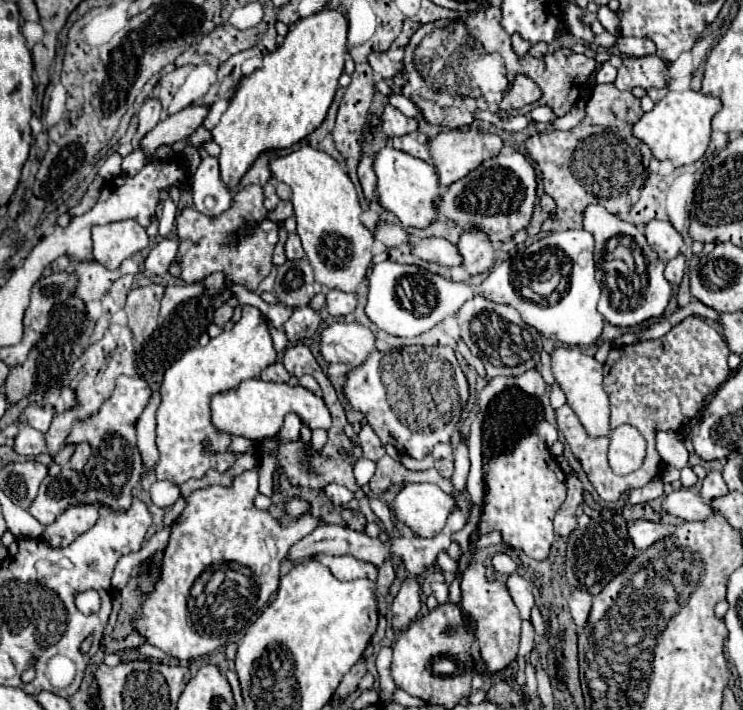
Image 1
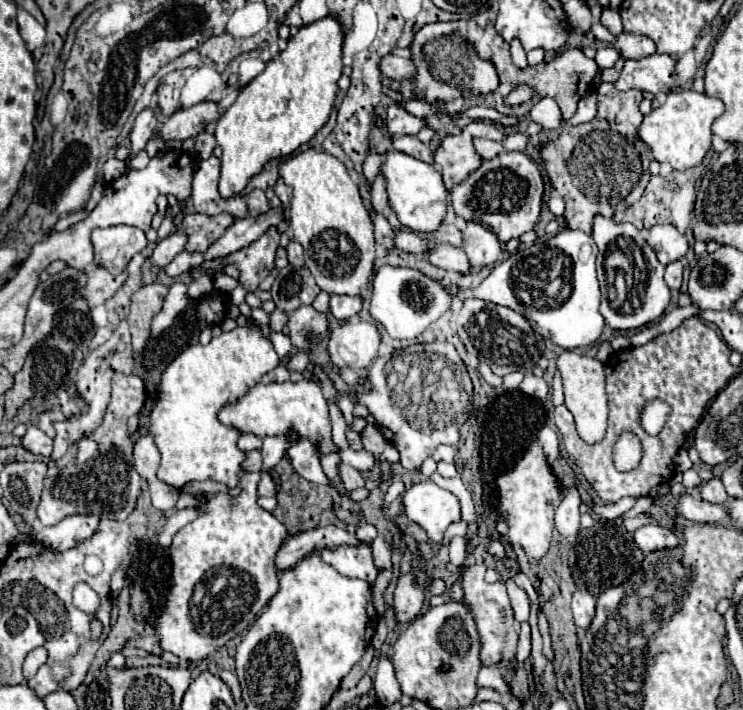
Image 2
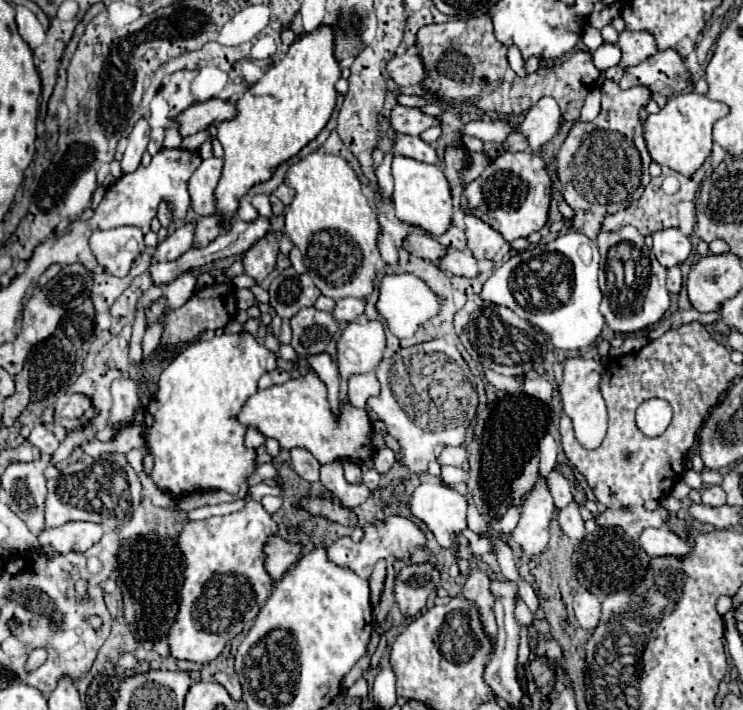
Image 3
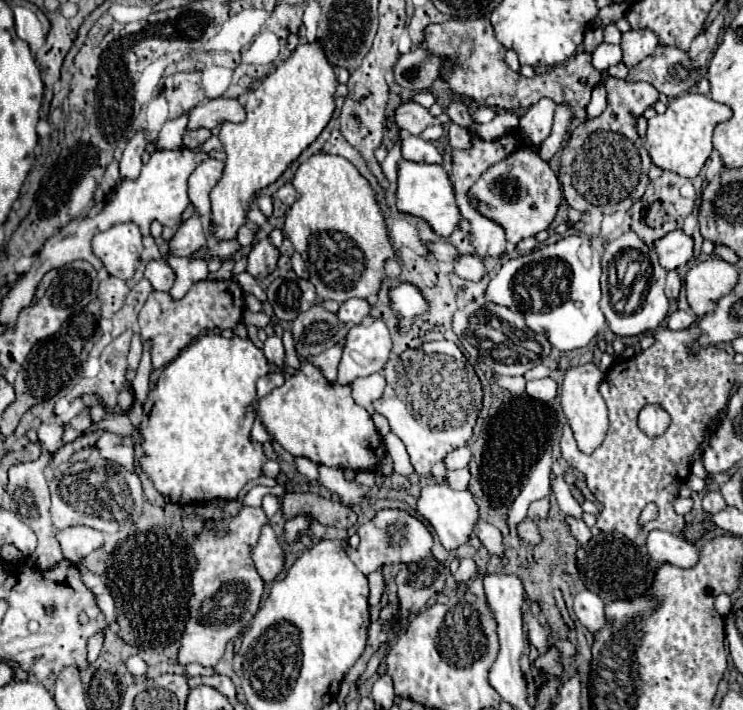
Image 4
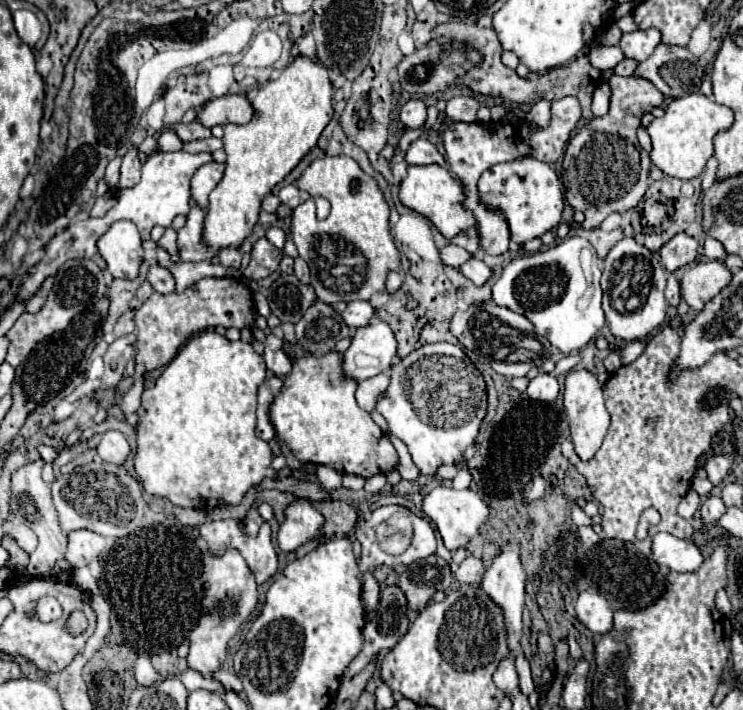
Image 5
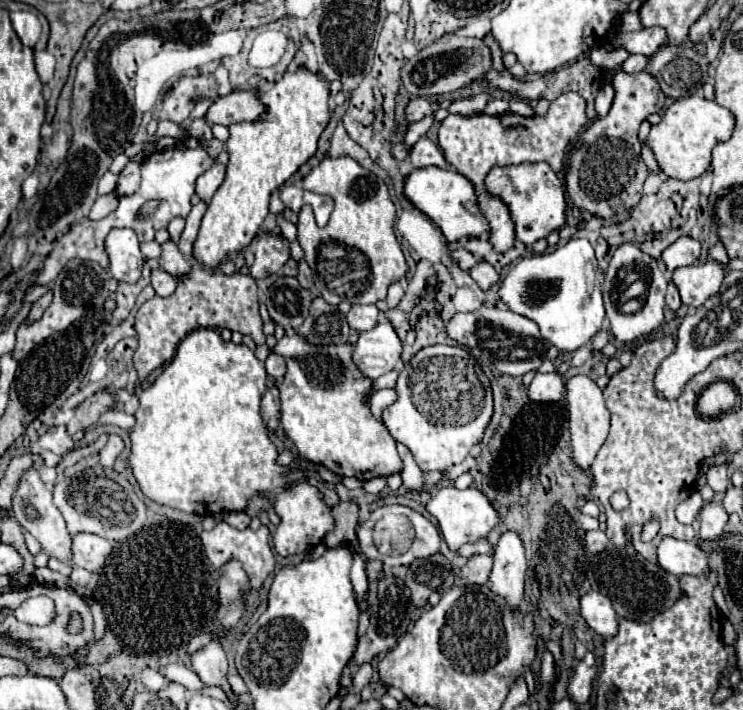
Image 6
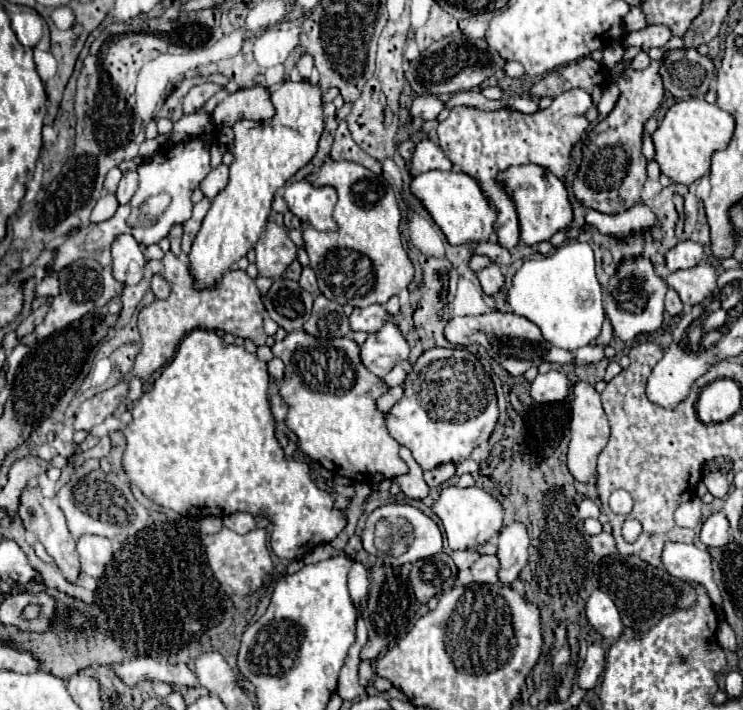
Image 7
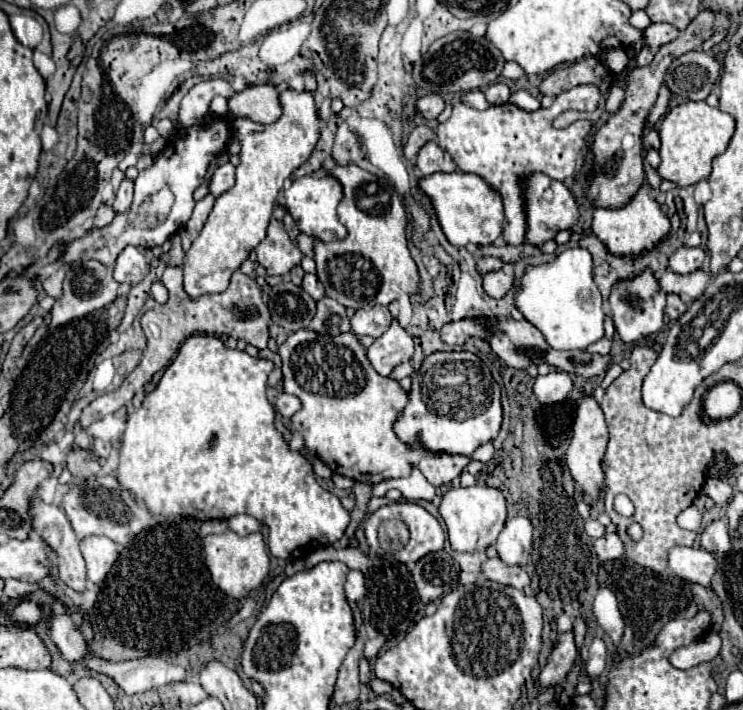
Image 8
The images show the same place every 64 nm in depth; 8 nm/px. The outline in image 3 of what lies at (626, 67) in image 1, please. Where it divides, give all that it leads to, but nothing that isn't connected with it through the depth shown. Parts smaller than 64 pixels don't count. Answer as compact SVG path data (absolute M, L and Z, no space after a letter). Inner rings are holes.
M674 50L656 52L648 60L628 66L618 86L622 90L632 86L646 86L650 92L660 96L672 96L686 90L690 84L690 74L684 68L682 58Z

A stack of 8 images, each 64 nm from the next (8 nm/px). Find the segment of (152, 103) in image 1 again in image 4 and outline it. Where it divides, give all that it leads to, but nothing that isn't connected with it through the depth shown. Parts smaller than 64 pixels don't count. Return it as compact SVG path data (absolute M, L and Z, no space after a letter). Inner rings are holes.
M144 130L134 132L134 136L128 140L126 150L122 154L122 160L120 160L120 178L122 180L138 178L138 172L142 168L140 158L142 158L142 152L146 150L146 144L148 144L148 138L146 138Z

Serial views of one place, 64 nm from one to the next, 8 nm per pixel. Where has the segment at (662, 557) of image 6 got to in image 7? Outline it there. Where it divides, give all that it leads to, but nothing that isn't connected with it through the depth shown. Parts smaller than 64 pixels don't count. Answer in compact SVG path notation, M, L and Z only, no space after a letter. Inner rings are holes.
M666 542L662 550L662 566L666 572L680 580L704 584L713 604L722 605L721 592L712 580L712 558L706 548L698 544Z

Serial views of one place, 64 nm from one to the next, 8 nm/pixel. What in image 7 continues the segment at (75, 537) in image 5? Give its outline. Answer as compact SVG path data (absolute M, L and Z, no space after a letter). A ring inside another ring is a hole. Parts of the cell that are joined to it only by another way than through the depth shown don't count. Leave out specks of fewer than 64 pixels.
M80 536L76 542L76 552L80 556L80 568L88 576L100 578L112 556L112 542L104 536Z

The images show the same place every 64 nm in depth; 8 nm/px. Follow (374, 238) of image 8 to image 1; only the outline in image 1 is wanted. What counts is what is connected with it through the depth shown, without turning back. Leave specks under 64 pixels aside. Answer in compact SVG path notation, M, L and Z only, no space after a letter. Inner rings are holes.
M300 146L286 156L270 158L268 166L276 180L292 188L294 216L298 222L296 234L314 268L316 282L328 290L338 288L342 292L356 292L372 262L374 236L360 222L362 208L346 170L332 156L312 146Z

